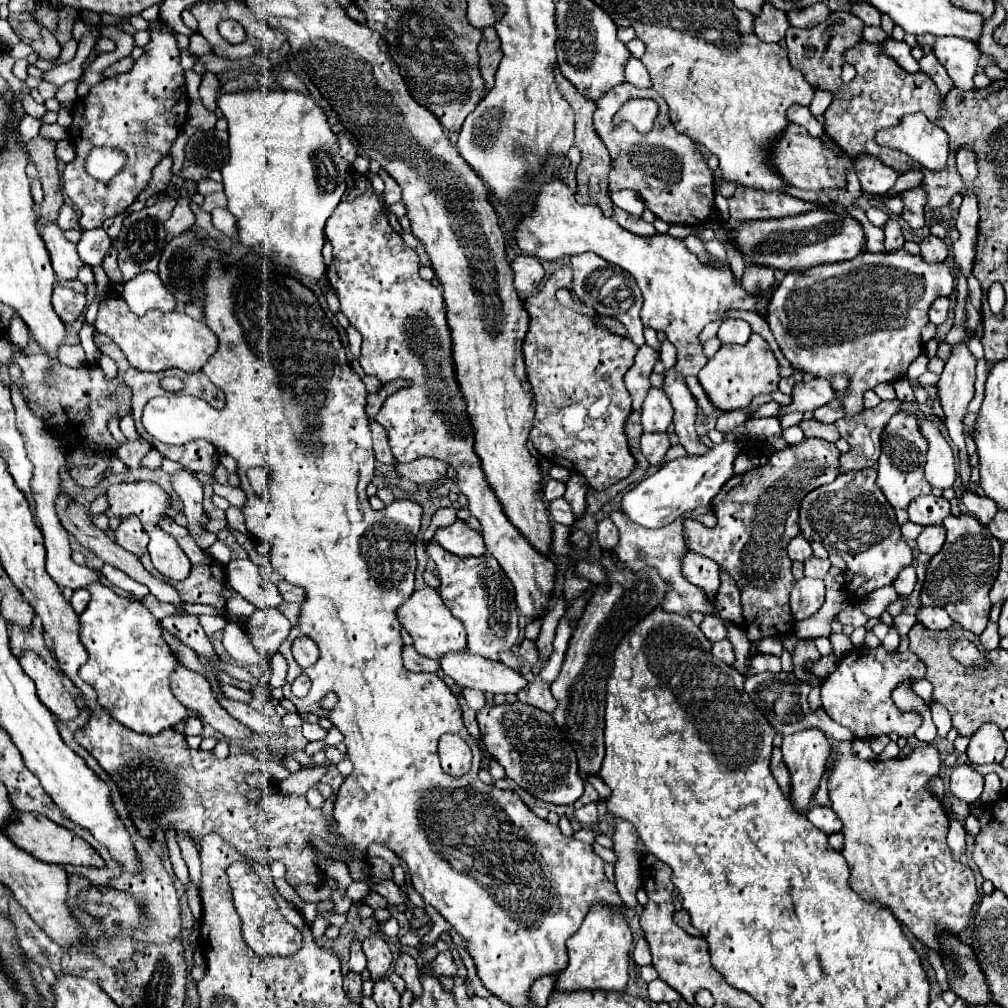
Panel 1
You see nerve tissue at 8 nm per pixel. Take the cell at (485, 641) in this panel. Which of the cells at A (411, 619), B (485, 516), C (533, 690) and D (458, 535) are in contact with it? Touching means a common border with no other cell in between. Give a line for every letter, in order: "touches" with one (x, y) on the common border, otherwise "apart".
A: touches (454, 616)
B: touches (510, 582)
C: apart
D: touches (447, 550)

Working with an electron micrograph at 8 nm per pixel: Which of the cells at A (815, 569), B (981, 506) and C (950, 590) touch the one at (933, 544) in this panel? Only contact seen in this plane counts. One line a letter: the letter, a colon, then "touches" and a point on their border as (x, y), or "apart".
A: apart
B: apart
C: touches (943, 542)

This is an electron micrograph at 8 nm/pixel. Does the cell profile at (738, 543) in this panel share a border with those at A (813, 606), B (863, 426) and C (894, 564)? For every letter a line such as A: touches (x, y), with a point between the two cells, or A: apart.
A: touches (789, 602)
B: touches (838, 464)
C: touches (806, 495)

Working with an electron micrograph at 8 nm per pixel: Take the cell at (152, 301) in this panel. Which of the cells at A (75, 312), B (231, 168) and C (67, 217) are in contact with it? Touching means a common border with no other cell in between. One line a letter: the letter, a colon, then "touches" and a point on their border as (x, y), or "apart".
A: apart
B: apart
C: apart

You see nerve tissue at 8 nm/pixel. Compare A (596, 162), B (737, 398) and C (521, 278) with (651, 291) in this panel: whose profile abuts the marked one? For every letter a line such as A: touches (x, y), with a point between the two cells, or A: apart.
A: touches (589, 204)
B: touches (702, 367)
C: touches (533, 255)

